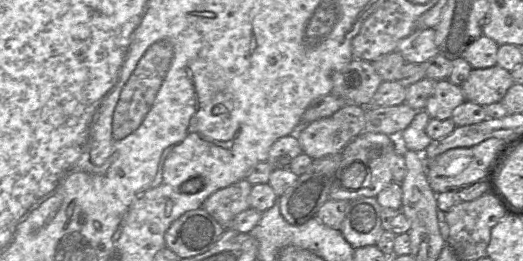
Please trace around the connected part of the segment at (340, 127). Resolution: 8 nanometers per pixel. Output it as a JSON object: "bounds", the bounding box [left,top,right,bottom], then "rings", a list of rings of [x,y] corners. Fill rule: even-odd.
{"bounds":[296,105,365,160],"rings":[[[344,105],[331,116],[302,124],[296,135],[303,152],[315,160],[341,153],[352,139],[364,132],[365,124],[365,106]]]}

